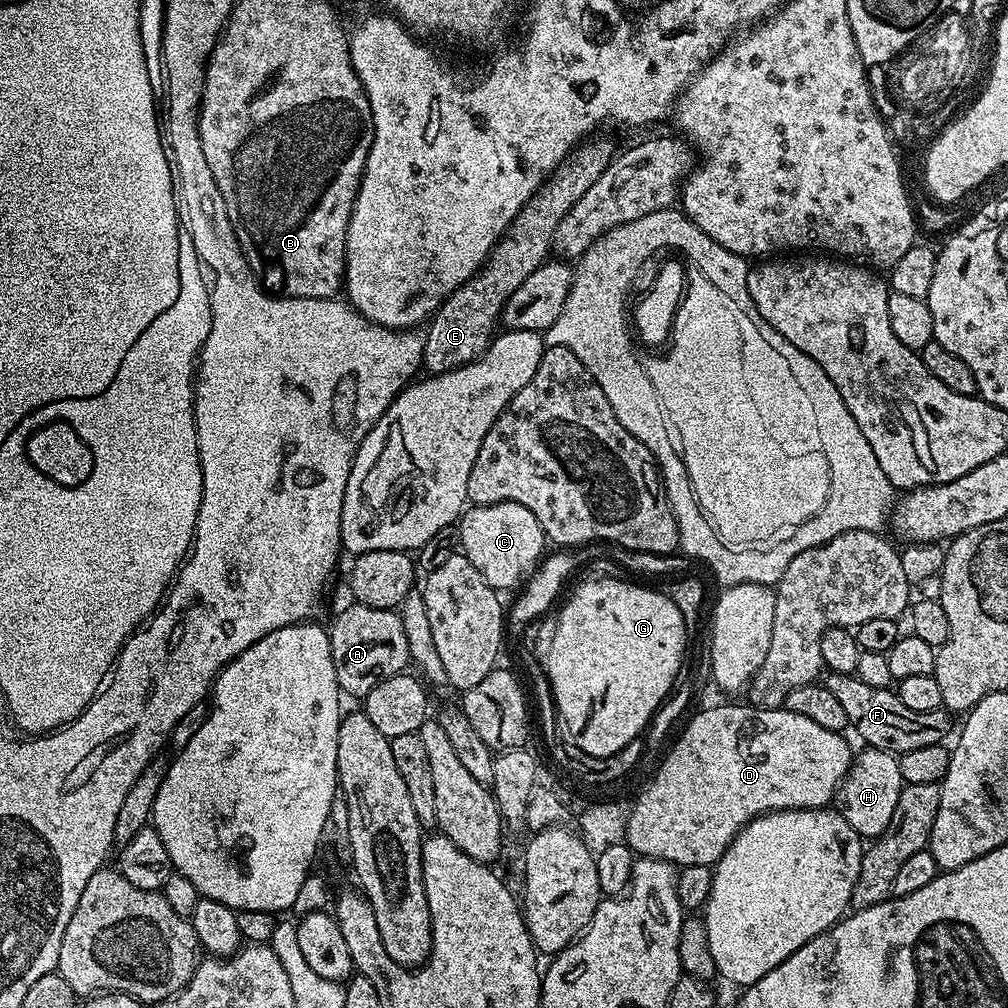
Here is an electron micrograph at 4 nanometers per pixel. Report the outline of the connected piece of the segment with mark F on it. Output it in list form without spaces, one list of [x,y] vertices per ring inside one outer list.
[[[828,672],[822,683],[846,709],[851,731],[856,731],[864,739],[863,743],[867,747],[886,750],[893,754],[918,750],[918,746],[941,743],[945,739],[943,736],[952,728],[953,717],[947,711],[926,710],[926,714],[921,714],[919,710],[910,710],[898,699],[891,687],[866,686],[866,682],[862,682],[854,674],[847,676]]]

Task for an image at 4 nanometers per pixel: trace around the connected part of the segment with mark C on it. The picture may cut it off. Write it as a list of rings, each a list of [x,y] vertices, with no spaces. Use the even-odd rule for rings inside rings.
[[[518,502],[478,504],[469,507],[458,521],[459,551],[486,583],[497,590],[519,589],[537,571],[546,552],[544,544],[546,537],[538,518],[526,506],[518,506]]]

